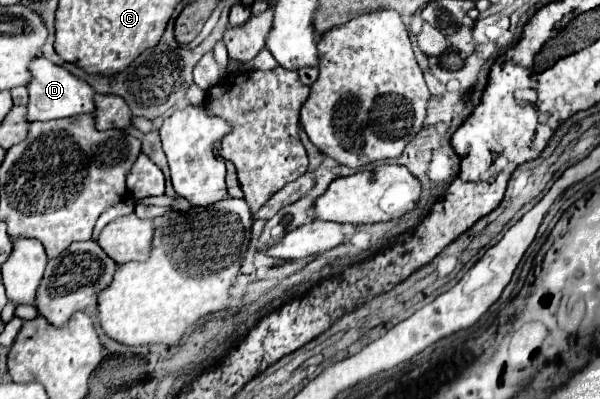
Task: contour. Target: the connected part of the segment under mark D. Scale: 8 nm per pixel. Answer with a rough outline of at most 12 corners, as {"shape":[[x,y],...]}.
{"shape":[[46,58],[30,64],[28,120],[92,114],[94,88]]}

